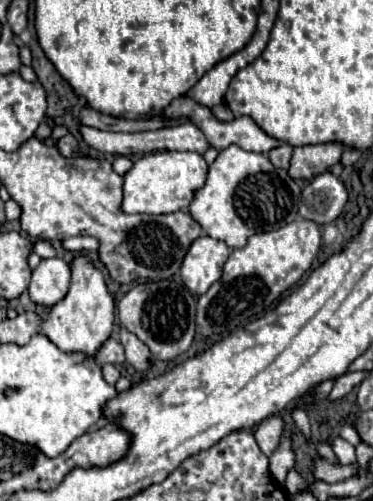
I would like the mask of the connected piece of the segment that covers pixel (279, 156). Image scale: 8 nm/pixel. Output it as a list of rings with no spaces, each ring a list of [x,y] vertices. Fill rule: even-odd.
[[[283,143],[283,145],[279,145],[279,147],[275,147],[275,149],[271,149],[271,151],[269,151],[269,159],[271,159],[271,163],[273,163],[275,167],[289,169],[291,153],[293,153],[293,147],[291,147],[291,145],[287,145],[287,143]]]

